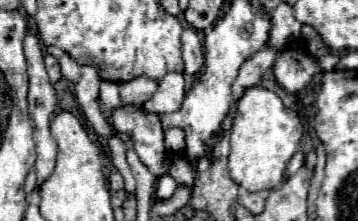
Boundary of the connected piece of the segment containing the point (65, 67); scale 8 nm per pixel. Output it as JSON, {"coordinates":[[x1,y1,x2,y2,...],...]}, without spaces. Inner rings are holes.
{"coordinates":[[67,53,63,57,59,57,59,65,61,65,61,75,71,81,71,83,77,83,79,77,81,77,81,67,77,65,77,61,73,61,73,57,69,57]]}

